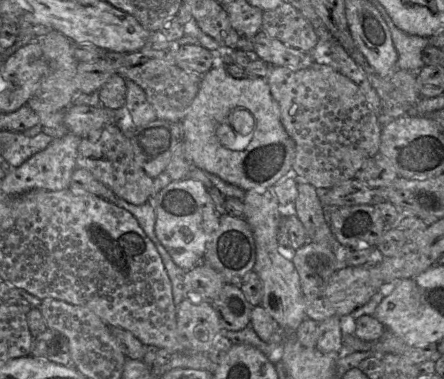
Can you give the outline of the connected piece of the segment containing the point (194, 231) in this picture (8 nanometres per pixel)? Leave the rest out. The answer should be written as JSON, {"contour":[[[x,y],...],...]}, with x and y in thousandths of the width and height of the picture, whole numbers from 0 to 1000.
{"contour":[[[441,472],[387,478],[345,522],[345,541],[351,562],[351,623],[390,691],[417,715],[459,691],[466,644],[493,599],[495,573],[484,557],[468,496]]]}

